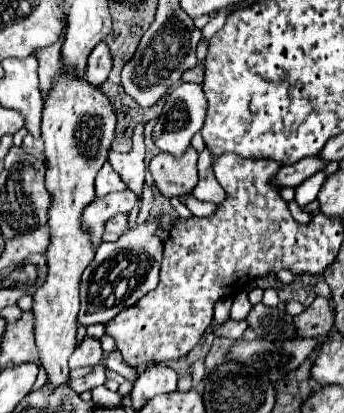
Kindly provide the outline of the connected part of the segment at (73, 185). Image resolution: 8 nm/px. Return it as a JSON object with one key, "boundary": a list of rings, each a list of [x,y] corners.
{"boundary":[[[63,68],[47,94],[41,138],[45,142],[45,162],[47,162],[47,188],[51,190],[53,204],[49,214],[51,244],[47,248],[49,272],[43,286],[35,292],[35,338],[41,354],[41,366],[47,370],[49,384],[61,384],[69,378],[67,360],[77,342],[77,312],[79,312],[79,282],[85,266],[89,266],[95,256],[95,248],[81,230],[79,218],[83,206],[95,198],[95,176],[107,160],[109,146],[115,138],[117,116],[111,108],[109,98],[91,86],[83,76]]]}

